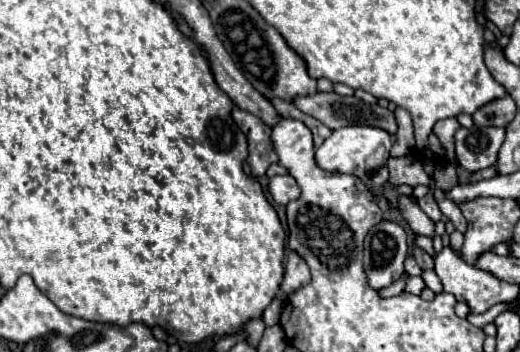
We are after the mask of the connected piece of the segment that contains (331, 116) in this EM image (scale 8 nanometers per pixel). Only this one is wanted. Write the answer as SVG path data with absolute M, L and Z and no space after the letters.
M318 92L314 96L294 100L294 106L300 108L304 114L314 116L330 130L336 130L342 126L364 124L364 126L382 128L390 136L394 136L398 132L394 112L390 112L388 108L382 108L378 104L366 104L366 102L358 100L356 96L348 98L348 96L340 96L336 92L330 92L330 94Z

